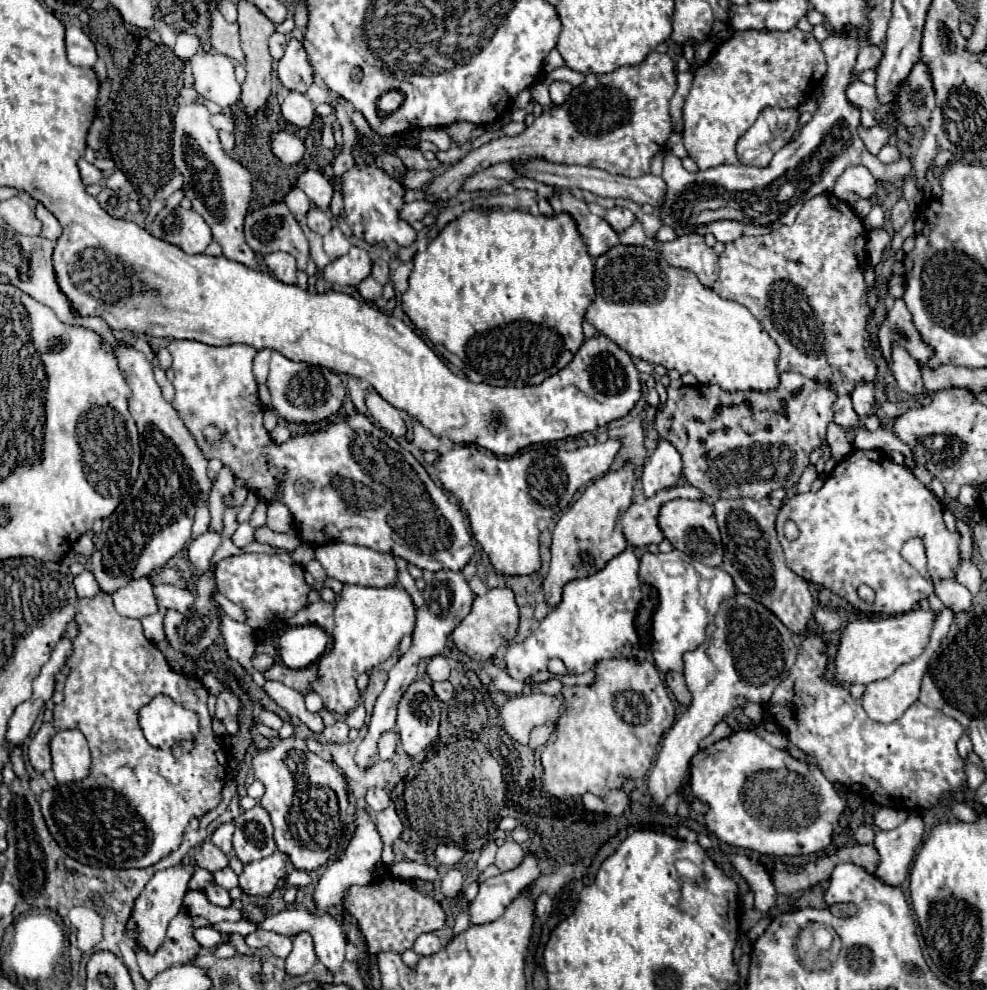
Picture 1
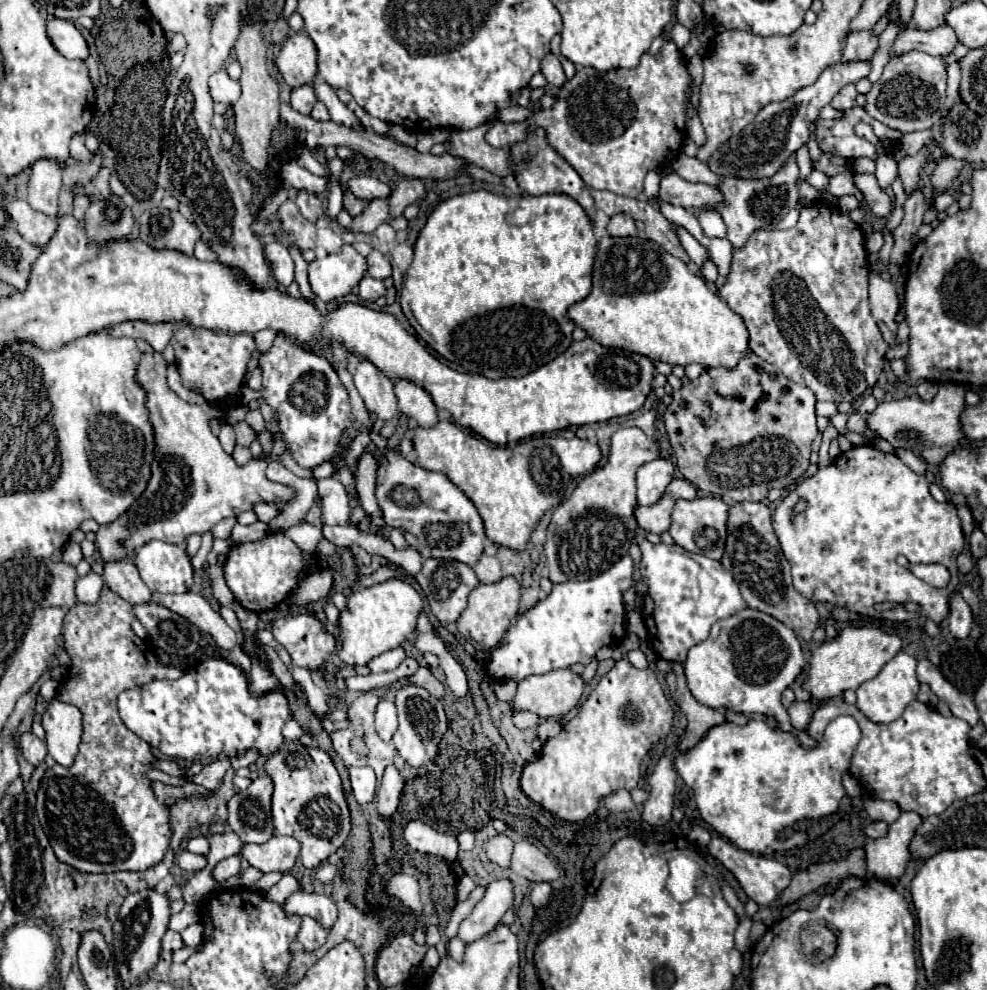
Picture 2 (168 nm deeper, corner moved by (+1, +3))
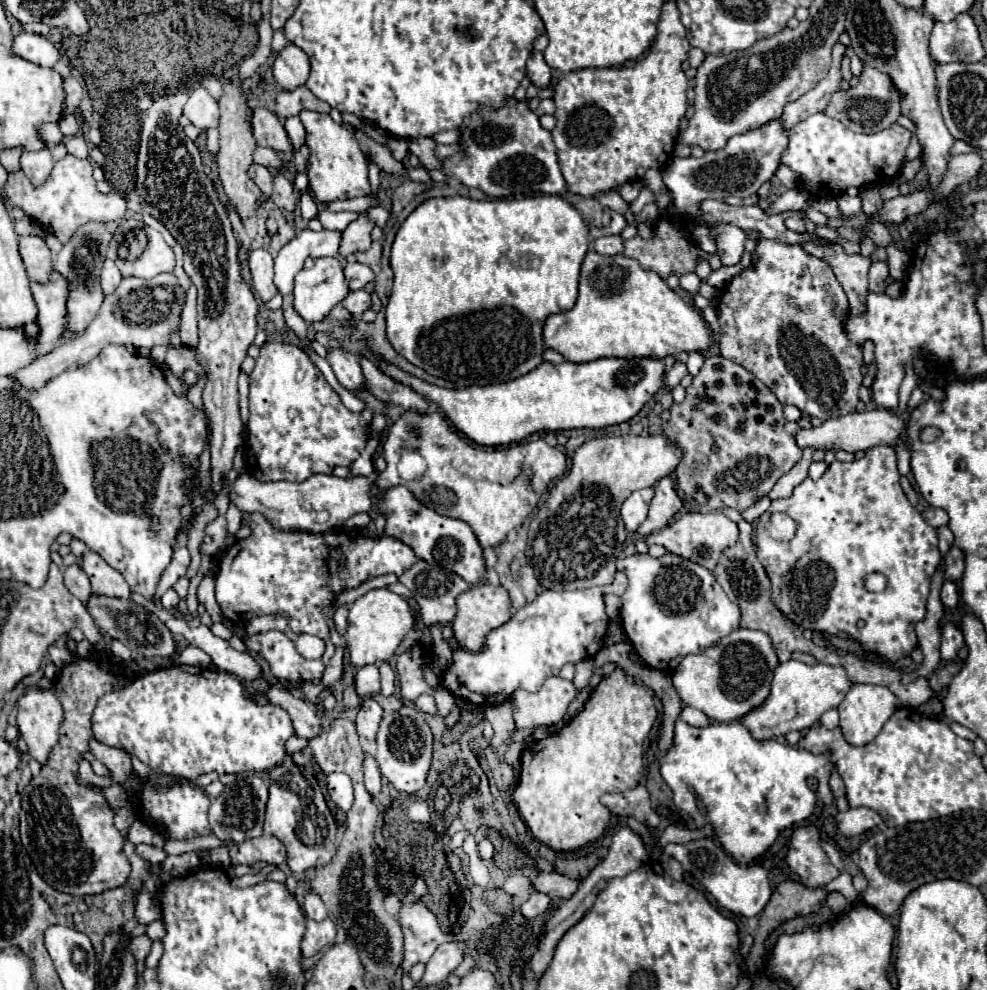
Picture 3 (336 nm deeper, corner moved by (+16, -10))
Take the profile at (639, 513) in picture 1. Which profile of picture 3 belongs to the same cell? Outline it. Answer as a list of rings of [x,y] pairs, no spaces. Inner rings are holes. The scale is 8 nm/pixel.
[[[670,476],[662,478],[660,482],[656,482],[654,486],[654,498],[650,502],[650,512],[648,512],[648,518],[644,520],[644,524],[638,528],[638,534],[642,536],[648,536],[652,532],[658,532],[662,530],[668,520],[682,508],[682,500],[680,496],[676,494],[676,488],[674,488],[674,482]]]

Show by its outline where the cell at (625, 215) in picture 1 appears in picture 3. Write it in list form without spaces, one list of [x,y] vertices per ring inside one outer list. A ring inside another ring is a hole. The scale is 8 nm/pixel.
[[[602,236],[594,242],[594,250],[604,256],[616,256],[622,252],[622,244],[624,242],[620,236]]]

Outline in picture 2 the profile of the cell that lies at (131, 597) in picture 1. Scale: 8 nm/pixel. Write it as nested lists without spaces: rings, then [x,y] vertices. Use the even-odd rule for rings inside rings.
[[[131,559],[117,561],[117,563],[105,563],[103,581],[109,585],[113,593],[123,597],[131,605],[143,605],[151,601],[149,587],[139,577],[139,571]]]

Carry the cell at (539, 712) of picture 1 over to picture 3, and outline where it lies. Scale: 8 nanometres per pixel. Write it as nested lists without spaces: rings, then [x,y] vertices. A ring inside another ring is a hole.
[[[560,676],[546,678],[538,692],[514,692],[512,702],[516,706],[516,730],[534,730],[538,726],[552,726],[560,722],[576,694],[578,690],[574,688],[574,684]]]

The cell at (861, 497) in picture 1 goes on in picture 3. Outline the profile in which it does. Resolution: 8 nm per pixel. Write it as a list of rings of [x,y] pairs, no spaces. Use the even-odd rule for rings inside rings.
[[[874,446],[866,450],[864,458],[854,462],[834,460],[820,480],[802,480],[790,498],[772,500],[770,508],[758,518],[756,524],[756,556],[764,566],[772,582],[774,606],[796,626],[830,634],[848,636],[862,644],[866,652],[874,652],[888,662],[898,662],[916,648],[914,624],[926,616],[926,600],[930,592],[930,580],[942,560],[938,550],[936,530],[924,522],[922,514],[908,502],[896,468],[896,452],[890,446]],[[772,512],[786,512],[798,524],[796,536],[790,542],[776,542],[766,532],[766,522]],[[828,566],[834,580],[820,580],[820,568]],[[872,572],[882,572],[888,578],[888,586],[882,594],[872,594],[864,588],[864,578]]]

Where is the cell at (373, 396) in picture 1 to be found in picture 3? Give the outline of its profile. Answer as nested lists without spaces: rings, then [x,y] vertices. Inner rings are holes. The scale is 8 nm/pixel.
[[[330,348],[326,354],[328,364],[332,366],[336,378],[340,380],[340,384],[346,390],[356,390],[360,386],[364,386],[364,376],[362,376],[362,368],[360,368],[360,360],[358,356],[346,352],[344,348]]]

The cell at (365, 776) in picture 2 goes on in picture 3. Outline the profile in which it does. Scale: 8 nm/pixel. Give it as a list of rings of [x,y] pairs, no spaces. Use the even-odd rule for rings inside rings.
[[[332,772],[326,776],[326,786],[328,786],[328,794],[330,794],[330,800],[342,808],[342,810],[348,810],[352,806],[352,780],[342,774],[342,772]]]

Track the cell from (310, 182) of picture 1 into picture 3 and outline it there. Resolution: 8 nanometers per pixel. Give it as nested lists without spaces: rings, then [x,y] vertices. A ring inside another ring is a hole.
[[[252,164],[252,166],[248,168],[248,174],[250,174],[250,178],[256,182],[256,186],[264,192],[264,196],[270,196],[270,194],[272,194],[272,172],[270,172],[266,166]]]

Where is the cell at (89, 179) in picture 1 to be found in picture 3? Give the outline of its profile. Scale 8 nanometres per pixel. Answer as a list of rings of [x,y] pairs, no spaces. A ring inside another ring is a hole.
[[[40,124],[40,136],[42,140],[48,144],[48,146],[54,146],[54,144],[60,144],[62,142],[62,132],[58,128],[58,124]]]

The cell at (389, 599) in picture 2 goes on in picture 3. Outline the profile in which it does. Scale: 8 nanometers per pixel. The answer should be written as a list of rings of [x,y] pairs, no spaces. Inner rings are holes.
[[[376,588],[366,592],[350,606],[348,614],[348,630],[344,640],[350,650],[350,662],[354,666],[388,662],[412,628],[414,628],[414,614],[404,598],[390,592],[388,588]]]

